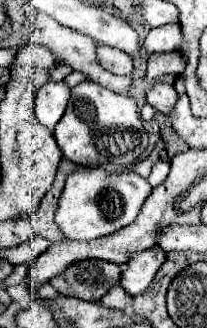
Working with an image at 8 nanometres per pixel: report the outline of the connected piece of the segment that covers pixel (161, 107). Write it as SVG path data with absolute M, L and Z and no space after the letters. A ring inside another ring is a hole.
M158 81L148 93L146 93L146 103L150 103L156 111L164 113L164 115L170 115L170 111L174 109L174 103L176 103L178 95L174 91L174 85L170 83L164 83L164 81Z

